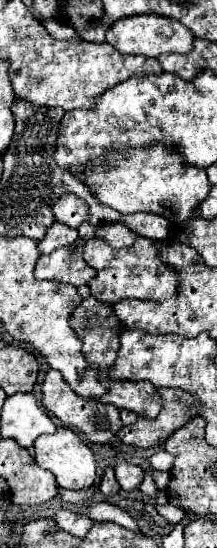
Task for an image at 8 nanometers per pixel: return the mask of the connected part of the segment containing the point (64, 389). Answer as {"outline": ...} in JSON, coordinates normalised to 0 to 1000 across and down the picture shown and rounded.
{"outline":[[[230,675],[194,697],[194,737],[212,748],[230,748],[295,777],[323,777],[332,785],[359,785],[369,792],[396,796],[406,807],[433,810],[498,810],[544,785],[562,781],[562,766],[553,766],[553,748],[516,737],[452,737],[396,726],[369,726],[359,719],[341,719],[341,712],[323,712],[313,697],[286,690],[286,682],[267,682],[267,675]]]}

